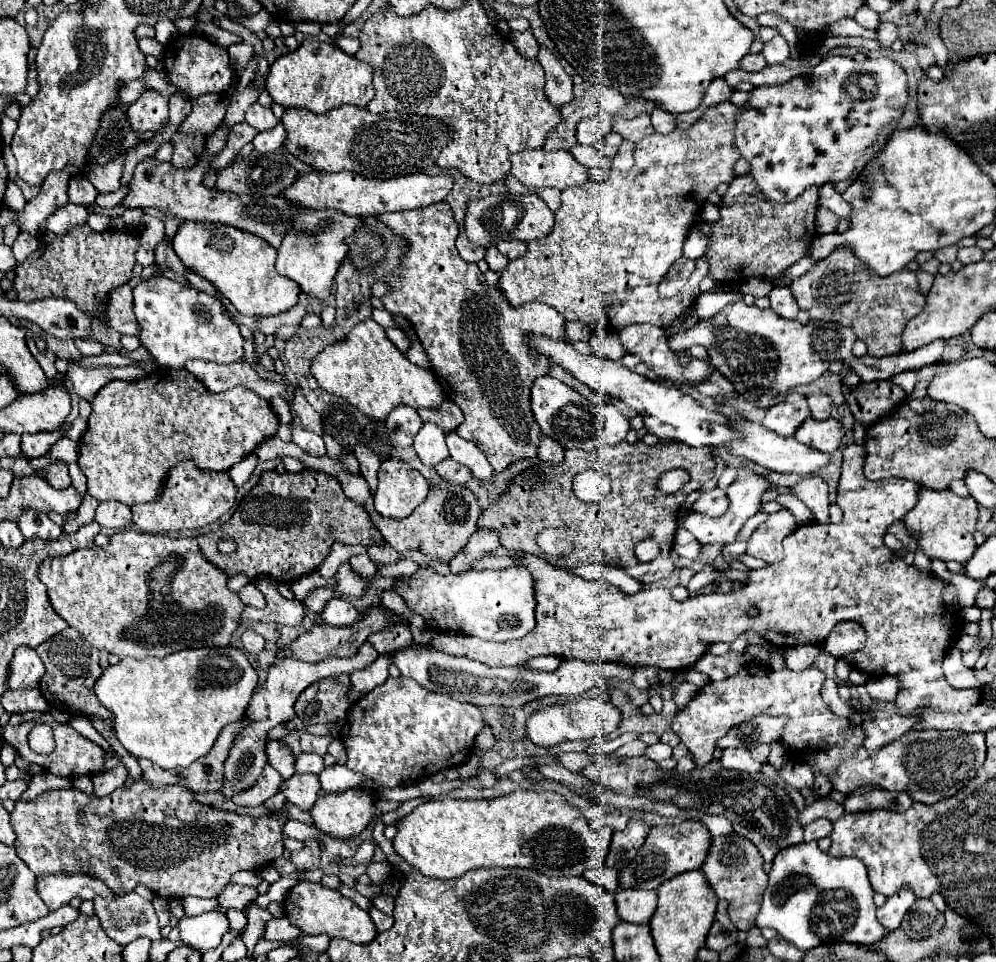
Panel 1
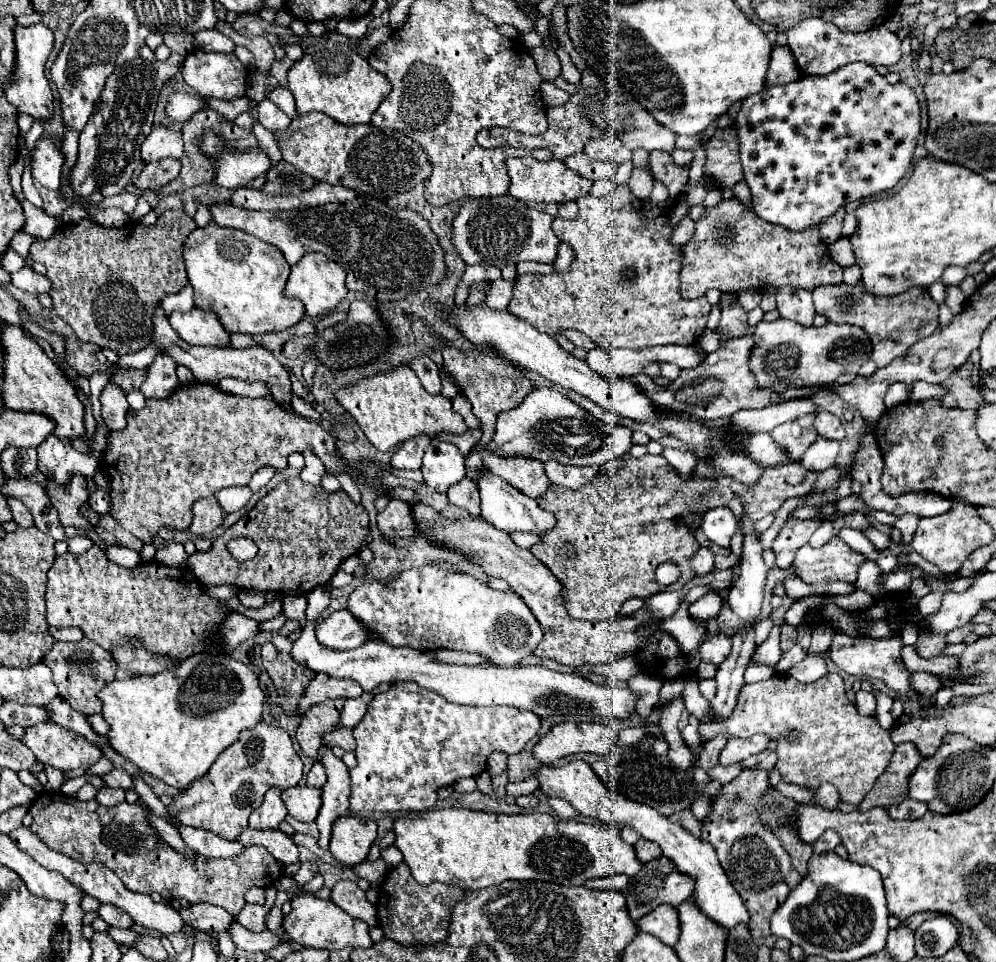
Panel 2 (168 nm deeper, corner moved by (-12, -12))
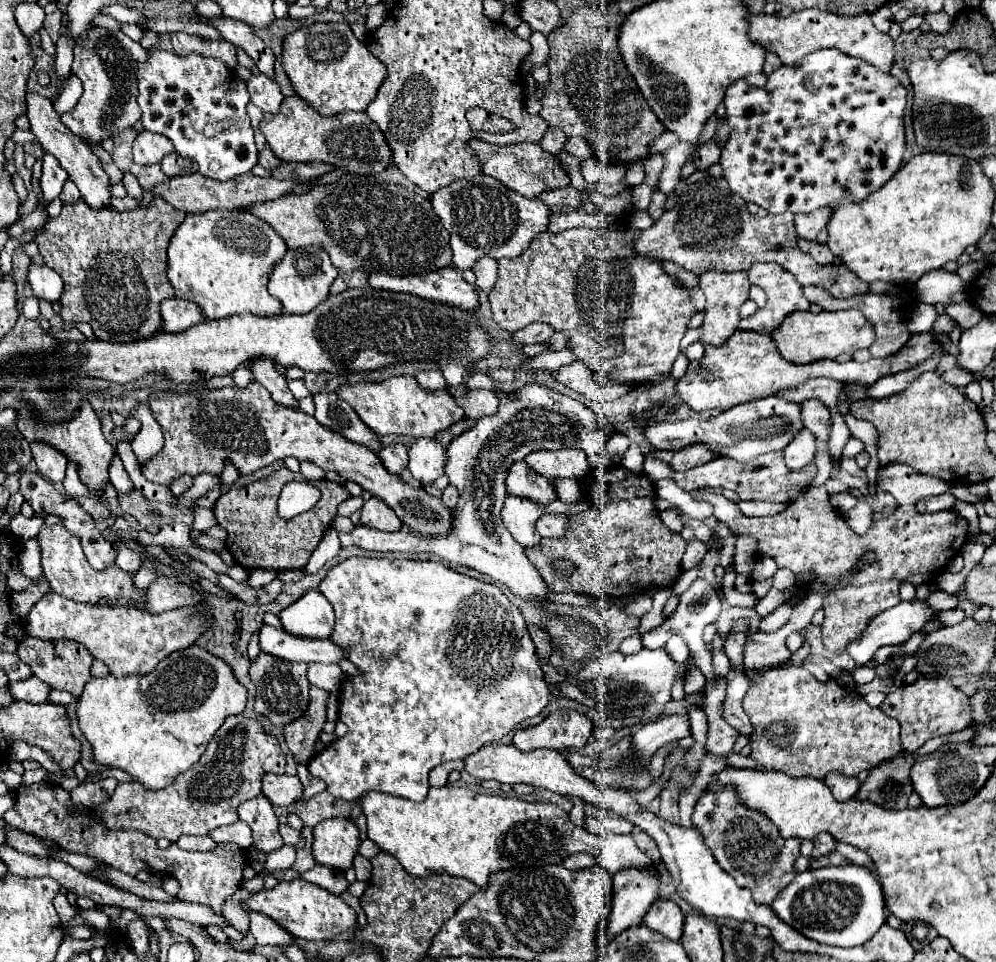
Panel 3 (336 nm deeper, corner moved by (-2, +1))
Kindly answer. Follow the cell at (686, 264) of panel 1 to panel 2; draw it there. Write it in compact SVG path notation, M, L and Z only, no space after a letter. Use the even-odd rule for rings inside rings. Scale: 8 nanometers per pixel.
M738 198L722 200L720 206L708 208L696 224L694 238L682 246L682 298L700 298L710 288L720 292L742 292L748 288L782 288L794 286L812 292L822 284L840 284L842 268L830 258L828 246L820 238L820 226L812 224L800 232L778 228L748 210Z

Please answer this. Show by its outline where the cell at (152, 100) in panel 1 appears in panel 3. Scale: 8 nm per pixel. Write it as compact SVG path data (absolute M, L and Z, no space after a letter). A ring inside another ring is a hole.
M144 131L136 137L134 141L134 161L140 165L154 165L160 163L166 155L170 155L174 151L174 145L162 137L162 135L154 135L150 131Z

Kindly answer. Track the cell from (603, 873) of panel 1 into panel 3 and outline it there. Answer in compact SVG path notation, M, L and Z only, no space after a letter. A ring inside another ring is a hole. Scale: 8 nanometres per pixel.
M576 853L566 857L566 869L586 869L586 867L592 867L594 863L596 859L588 853Z

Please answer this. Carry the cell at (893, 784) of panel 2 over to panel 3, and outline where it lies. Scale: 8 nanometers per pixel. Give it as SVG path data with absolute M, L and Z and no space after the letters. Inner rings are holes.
M900 753L872 769L868 779L858 791L858 799L868 799L884 809L902 811L908 807L908 799L914 791L910 783L910 769L914 757L910 753Z

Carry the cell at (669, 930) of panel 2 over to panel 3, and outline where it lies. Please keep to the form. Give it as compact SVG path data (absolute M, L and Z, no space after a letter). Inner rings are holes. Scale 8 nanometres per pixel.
M658 899L646 913L644 925L666 935L672 941L678 941L682 937L682 929L684 929L684 913L680 911L680 907L674 901Z

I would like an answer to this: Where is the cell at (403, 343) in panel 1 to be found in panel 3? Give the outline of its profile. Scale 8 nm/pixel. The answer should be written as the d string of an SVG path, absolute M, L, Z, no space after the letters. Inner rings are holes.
M422 371L416 375L416 381L420 383L420 387L428 389L428 391L436 391L436 389L446 389L446 381L442 371Z

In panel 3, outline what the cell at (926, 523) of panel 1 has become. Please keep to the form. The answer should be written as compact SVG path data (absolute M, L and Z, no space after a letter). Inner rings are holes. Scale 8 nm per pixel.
M812 487L808 491L804 491L798 499L790 501L788 507L774 515L774 517L746 517L742 515L742 511L738 509L738 505L734 507L732 501L728 501L722 495L716 493L708 493L708 491L696 491L690 493L694 499L706 499L712 503L714 507L714 517L718 521L724 521L736 535L752 535L758 541L758 551L762 555L768 555L776 561L778 567L788 567L790 571L794 571L794 575L804 575L804 585L810 583L808 591L818 591L822 587L830 587L830 597L824 601L824 611L826 611L826 619L822 623L822 635L824 635L824 643L826 649L830 651L844 651L846 643L850 643L850 639L856 639L862 633L862 627L866 627L866 623L878 615L878 611L886 611L890 607L895 607L900 603L900 583L908 581L912 585L922 585L922 583L930 583L934 579L934 575L942 573L948 563L960 553L962 545L968 539L968 523L966 519L962 519L956 511L938 511L938 513L918 513L914 507L906 507L902 505L900 509L896 509L890 517L882 517L876 519L870 529L866 531L866 535L856 535L842 513L838 513L830 501L828 501L828 491L824 487ZM866 553L874 553L874 559L870 563L862 563L862 555Z

